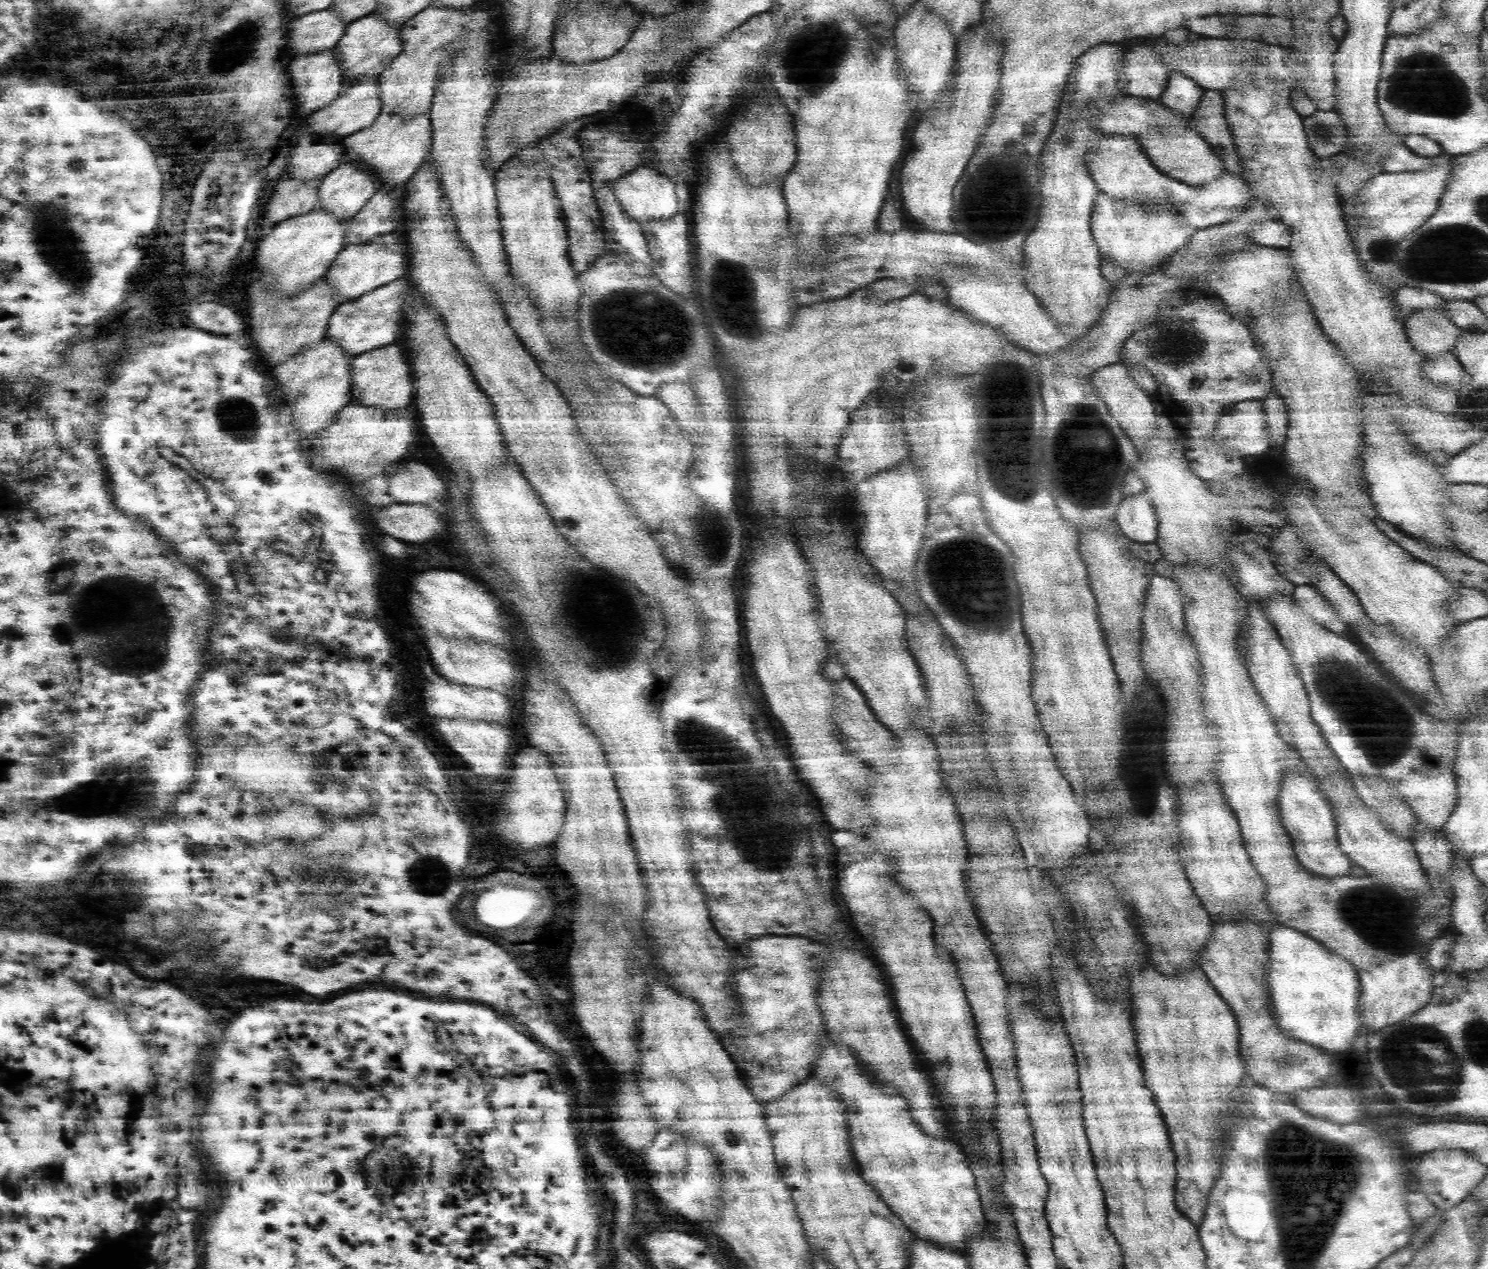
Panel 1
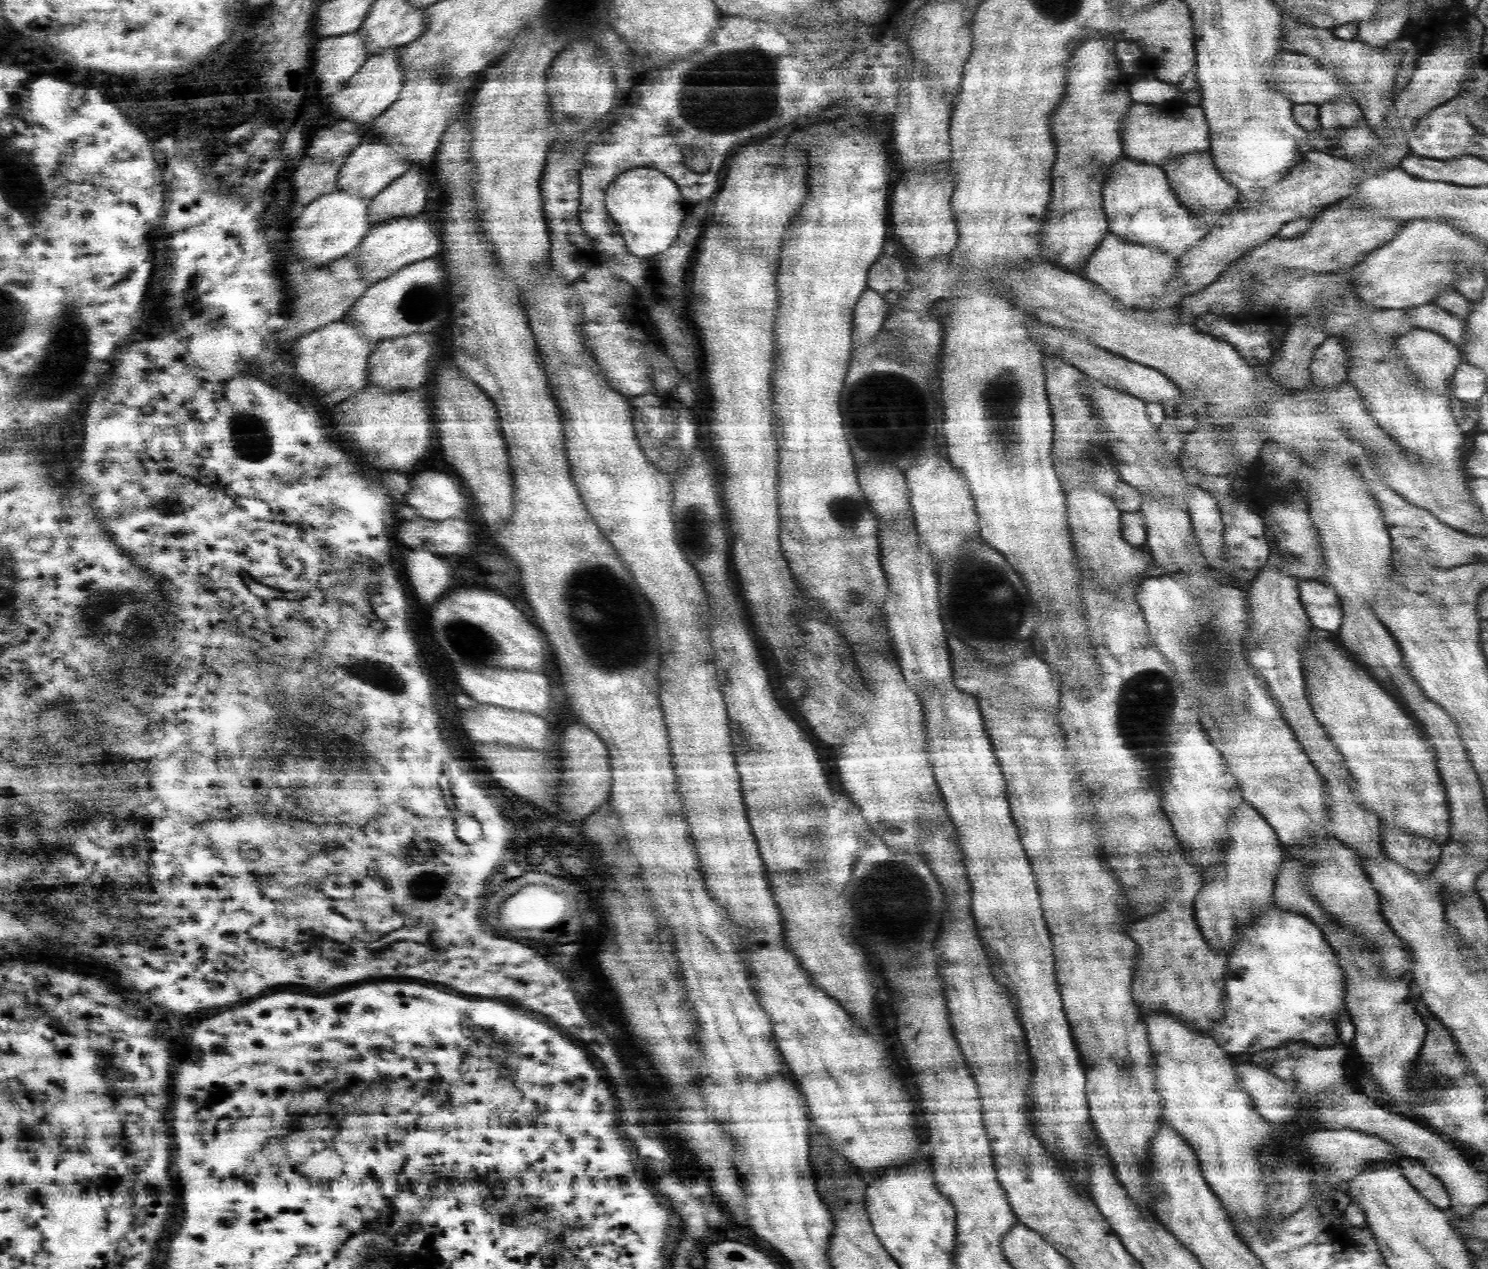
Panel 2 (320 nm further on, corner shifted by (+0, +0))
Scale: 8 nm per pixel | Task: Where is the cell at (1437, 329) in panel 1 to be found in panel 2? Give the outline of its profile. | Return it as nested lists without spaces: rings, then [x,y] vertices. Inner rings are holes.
[[[1412,326],[1402,338],[1395,340],[1395,346],[1397,349],[1397,355],[1401,356],[1403,362],[1405,357],[1408,358],[1408,368],[1410,370],[1418,370],[1418,368],[1424,368],[1428,370],[1432,376],[1432,382],[1428,384],[1428,388],[1438,388],[1442,390],[1442,386],[1449,382],[1454,374],[1458,365],[1464,360],[1461,357],[1461,348],[1456,347],[1450,343],[1446,338],[1442,337],[1440,333],[1432,330],[1424,330],[1419,327]]]

